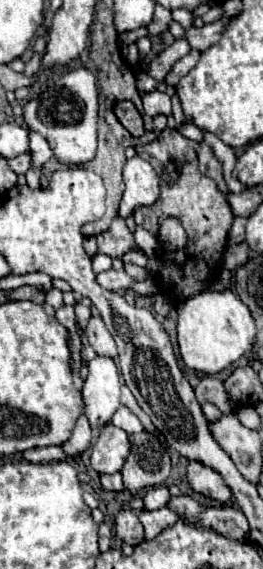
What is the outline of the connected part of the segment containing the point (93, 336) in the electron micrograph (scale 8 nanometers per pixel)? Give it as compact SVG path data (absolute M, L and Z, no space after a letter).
M94 314L94 316L88 320L86 336L88 336L90 346L96 350L98 356L112 356L112 358L118 356L114 338L112 338L112 334L108 332L104 320L102 320L98 314Z

